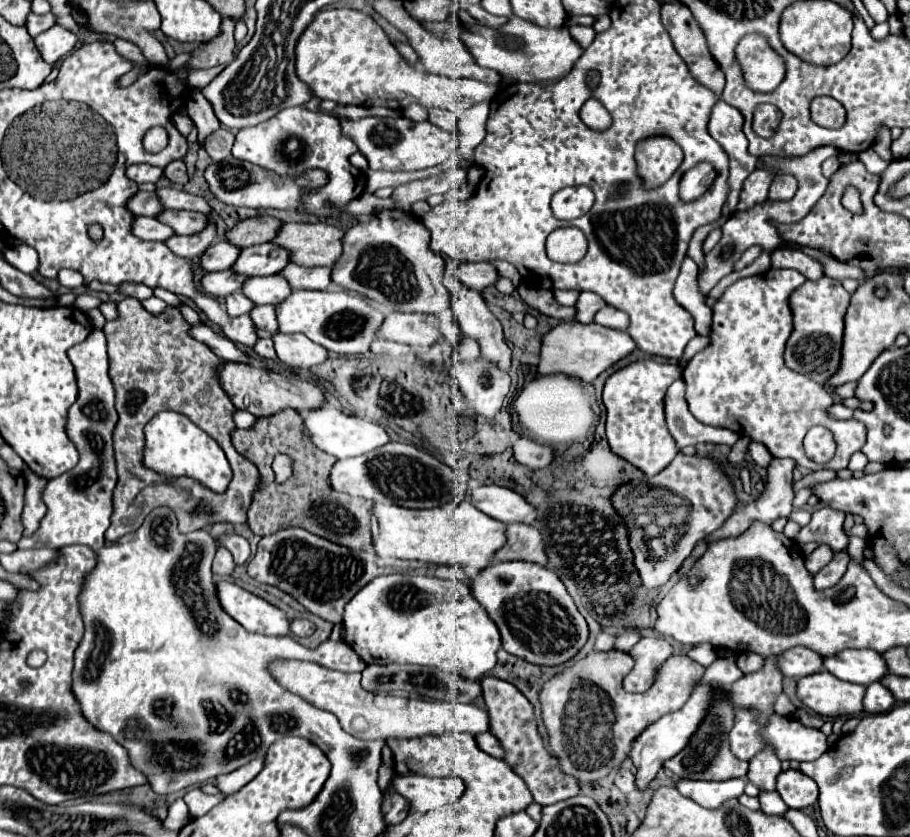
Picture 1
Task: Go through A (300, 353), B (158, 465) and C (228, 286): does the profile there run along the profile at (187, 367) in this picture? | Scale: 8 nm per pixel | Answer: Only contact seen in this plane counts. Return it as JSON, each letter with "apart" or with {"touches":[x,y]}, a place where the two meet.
{"A":"apart","B":{"touches":[201,430]},"C":"apart"}

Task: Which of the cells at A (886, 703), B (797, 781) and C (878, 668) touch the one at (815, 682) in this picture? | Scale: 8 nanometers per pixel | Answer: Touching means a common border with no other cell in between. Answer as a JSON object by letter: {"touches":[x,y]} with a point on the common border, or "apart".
{"A":{"touches":[863,699]},"B":"apart","C":{"touches":[843,680]}}

